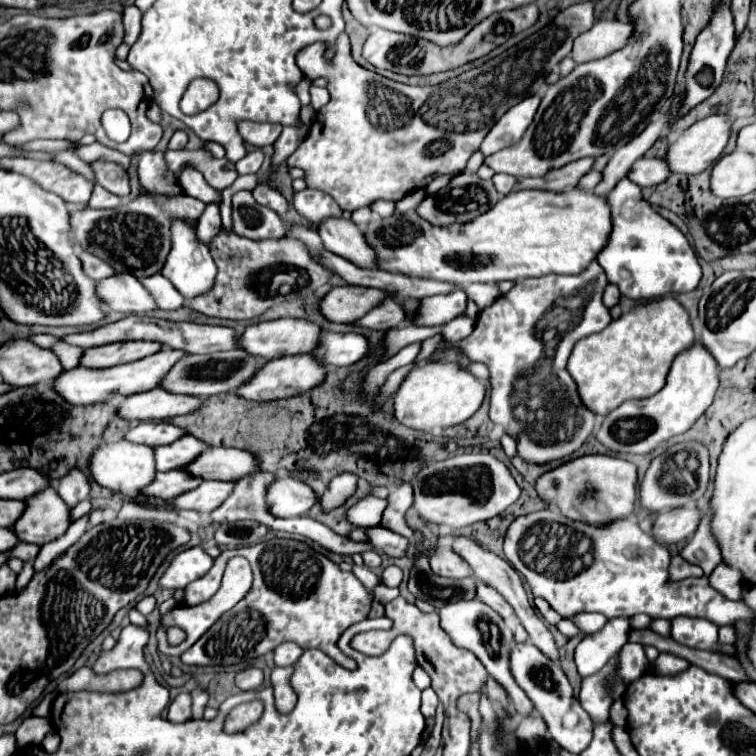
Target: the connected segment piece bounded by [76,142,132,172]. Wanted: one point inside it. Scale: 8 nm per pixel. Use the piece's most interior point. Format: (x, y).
(92, 152)

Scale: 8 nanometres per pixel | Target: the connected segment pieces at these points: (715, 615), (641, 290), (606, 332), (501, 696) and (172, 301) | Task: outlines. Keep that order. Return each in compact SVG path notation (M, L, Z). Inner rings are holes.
M546 508L540 512L530 512L512 520L504 536L504 556L506 560L526 578L534 596L544 598L562 618L574 618L582 612L600 612L608 620L618 616L636 616L646 614L650 618L672 620L676 616L708 618L718 626L734 624L736 620L752 618L752 610L744 602L734 602L724 598L718 590L710 586L706 576L702 578L684 578L680 582L668 580L670 552L666 546L658 544L650 534L642 532L638 520L618 520L616 526L586 526L574 522L560 514L558 508ZM548 540L556 540L548 544Z
M626 176L610 190L608 200L614 228L606 248L598 254L598 264L604 268L608 282L616 284L620 294L632 300L652 300L670 292L692 292L702 278L702 270L686 236L656 214L652 206L644 202L640 186L632 184Z
M666 296L660 300L634 306L630 312L622 314L618 320L612 320L610 326L606 326L602 332L590 334L582 338L580 342L576 342L568 360L568 372L578 384L578 394L582 402L596 414L606 416L608 412L612 412L626 400L648 398L648 396L654 396L658 390L662 390L666 384L666 374L670 370L672 360L684 350L688 350L694 342L696 342L696 334L690 326L688 312L676 298Z
M492 678L486 682L486 694L490 696L490 700L498 700L502 704L502 708L506 706L506 694L504 694L504 688L500 688Z
M162 274L146 278L146 280L142 280L142 284L148 288L148 292L152 292L154 300L158 302L158 308L162 308L162 310L178 310L178 308L184 306L184 296Z

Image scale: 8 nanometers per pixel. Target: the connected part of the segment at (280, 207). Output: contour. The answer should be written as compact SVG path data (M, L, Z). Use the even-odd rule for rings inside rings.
M258 184L252 190L252 194L254 194L258 204L270 206L270 210L276 210L276 214L280 214L280 216L284 216L288 212L288 202L286 202L286 198L276 188L270 188L266 184Z

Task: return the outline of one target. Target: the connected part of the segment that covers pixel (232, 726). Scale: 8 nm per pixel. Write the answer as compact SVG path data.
M254 700L254 702L248 702L248 704L236 706L236 708L228 714L228 718L226 718L226 722L224 722L224 732L236 734L236 732L240 732L240 730L246 730L248 726L252 726L252 724L256 724L256 722L260 720L262 710L264 710L264 706L262 706L260 700Z

